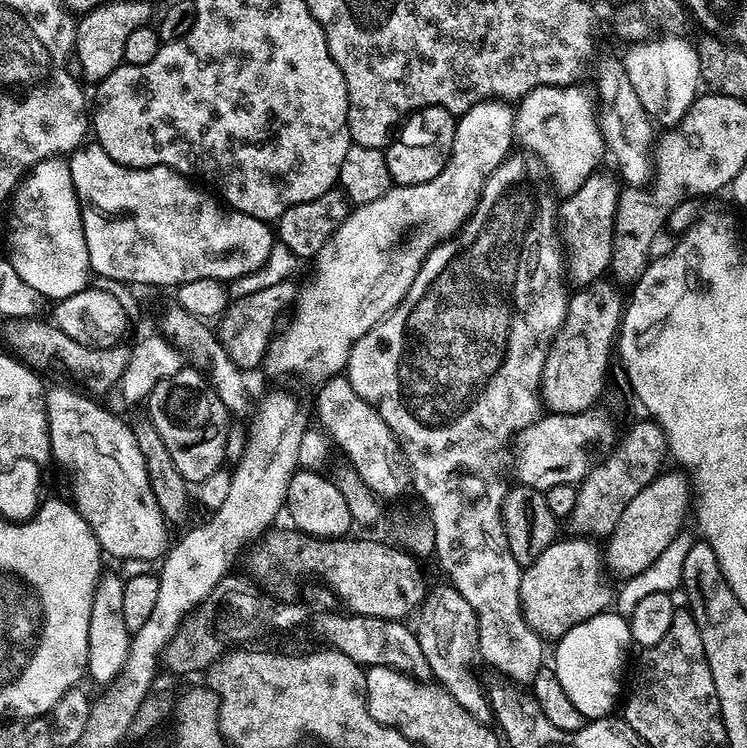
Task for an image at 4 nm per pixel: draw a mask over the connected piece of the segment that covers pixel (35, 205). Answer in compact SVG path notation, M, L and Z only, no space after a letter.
M52 157L33 167L10 198L8 250L6 258L18 276L43 299L65 299L89 285L89 250L81 222L73 179L65 159Z

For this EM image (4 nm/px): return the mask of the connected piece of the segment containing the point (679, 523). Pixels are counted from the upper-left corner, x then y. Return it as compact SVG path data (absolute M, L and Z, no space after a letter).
M665 470L646 486L635 498L630 498L630 506L622 510L622 518L618 518L618 526L606 538L606 564L609 569L621 572L627 578L634 574L642 574L670 542L682 531L685 531L684 519L689 519L690 509L694 504L692 481L683 471Z

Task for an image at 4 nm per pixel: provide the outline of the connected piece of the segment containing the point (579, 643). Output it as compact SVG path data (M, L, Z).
M614 610L599 612L594 618L574 626L559 640L555 641L556 664L554 671L558 682L562 682L562 690L578 706L585 721L603 720L613 715L612 707L622 696L620 679L624 676L624 659L628 656L628 648L633 647L630 626L625 617Z

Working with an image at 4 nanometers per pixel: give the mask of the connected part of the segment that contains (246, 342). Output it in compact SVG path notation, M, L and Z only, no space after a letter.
M289 278L282 282L274 282L274 286L269 286L256 294L250 294L241 300L233 301L219 317L218 335L221 344L224 345L226 354L242 370L256 368L260 363L265 363L268 345L274 339L274 322L277 321L278 314L289 311L298 300L298 285L295 279Z

